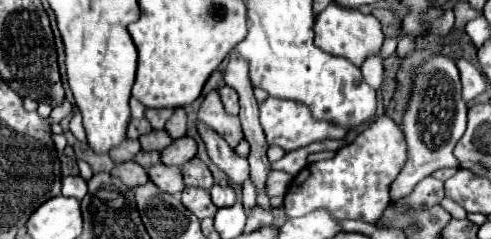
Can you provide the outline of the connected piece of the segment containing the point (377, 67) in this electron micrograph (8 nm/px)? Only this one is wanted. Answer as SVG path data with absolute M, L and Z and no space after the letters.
M378 55L370 57L370 59L360 67L360 71L362 71L364 81L366 81L372 89L378 91L380 85L382 85L382 79L384 79L384 67L382 67L382 61L378 59Z

